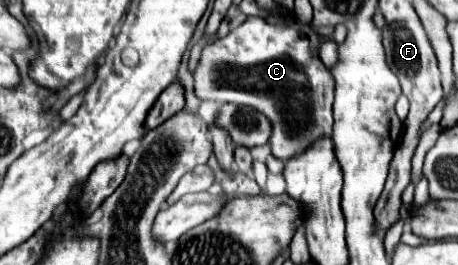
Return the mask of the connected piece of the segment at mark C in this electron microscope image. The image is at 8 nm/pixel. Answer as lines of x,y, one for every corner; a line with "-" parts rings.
248,17
240,27
232,29
232,33
228,33
226,37
218,39
216,43
212,45
206,45
202,49
202,57
194,69
194,93
198,99
212,99
212,101
218,101
218,103
234,103
234,105
244,105
244,107
252,107
260,113
264,113
272,125
272,137
270,137
270,149
272,149
272,155
276,159
282,159
282,161
288,161
296,155
302,155
312,143
316,143
316,139
322,139
322,137
330,137
332,135
332,125
334,125
334,119
332,119
332,103
334,103
334,77
330,73
328,67
324,67
324,63
320,61
318,57
318,45
320,45
320,35
316,35
308,25
300,25
300,23
294,23
294,21
286,21
282,25
270,25
266,23
266,19
262,17

